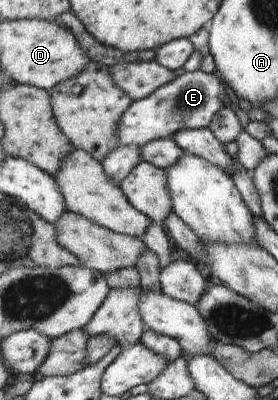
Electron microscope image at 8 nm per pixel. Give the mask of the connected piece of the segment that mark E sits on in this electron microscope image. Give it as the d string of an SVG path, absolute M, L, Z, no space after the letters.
M202 70L185 72L174 78L172 82L165 83L153 91L148 98L133 100L134 107L126 111L126 119L122 120L122 127L118 127L119 145L137 145L139 148L145 146L148 142L157 139L173 138L176 133L182 130L199 130L209 127L210 122L216 117L216 113L224 105L222 98L226 94L226 88L222 79L215 73L207 74Z

